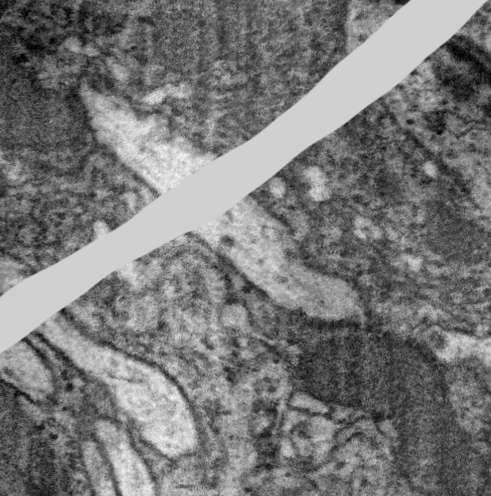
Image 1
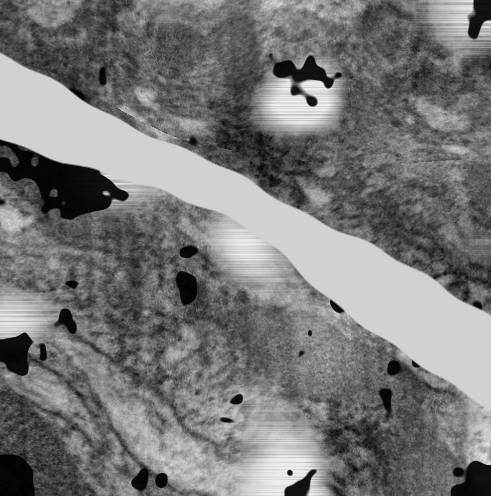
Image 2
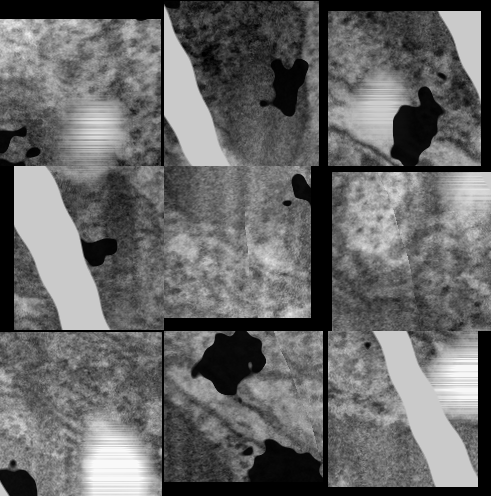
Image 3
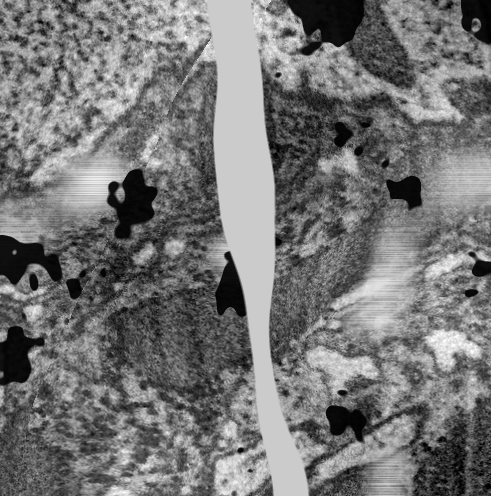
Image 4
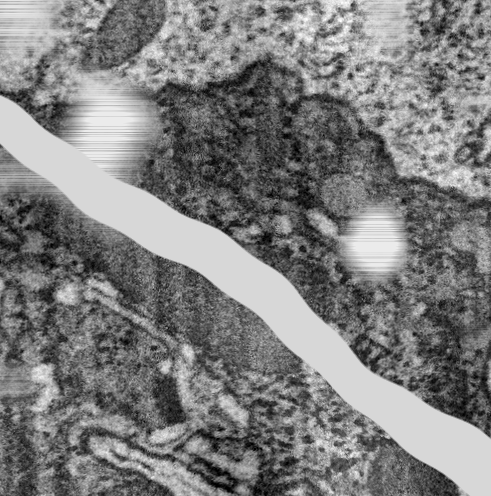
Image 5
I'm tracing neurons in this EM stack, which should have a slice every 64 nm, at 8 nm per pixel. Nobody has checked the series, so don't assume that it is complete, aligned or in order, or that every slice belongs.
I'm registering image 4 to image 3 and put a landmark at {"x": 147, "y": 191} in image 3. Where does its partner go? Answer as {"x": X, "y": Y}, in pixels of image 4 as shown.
{"x": 200, "y": 26}

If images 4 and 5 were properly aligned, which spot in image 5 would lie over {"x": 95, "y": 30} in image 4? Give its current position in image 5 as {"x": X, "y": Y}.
{"x": 408, "y": 41}

